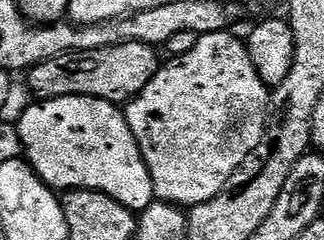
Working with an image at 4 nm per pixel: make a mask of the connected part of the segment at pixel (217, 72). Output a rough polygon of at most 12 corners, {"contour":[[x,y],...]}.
{"contour":[[199,36],[124,105],[153,195],[209,203],[265,137],[246,41]]}

